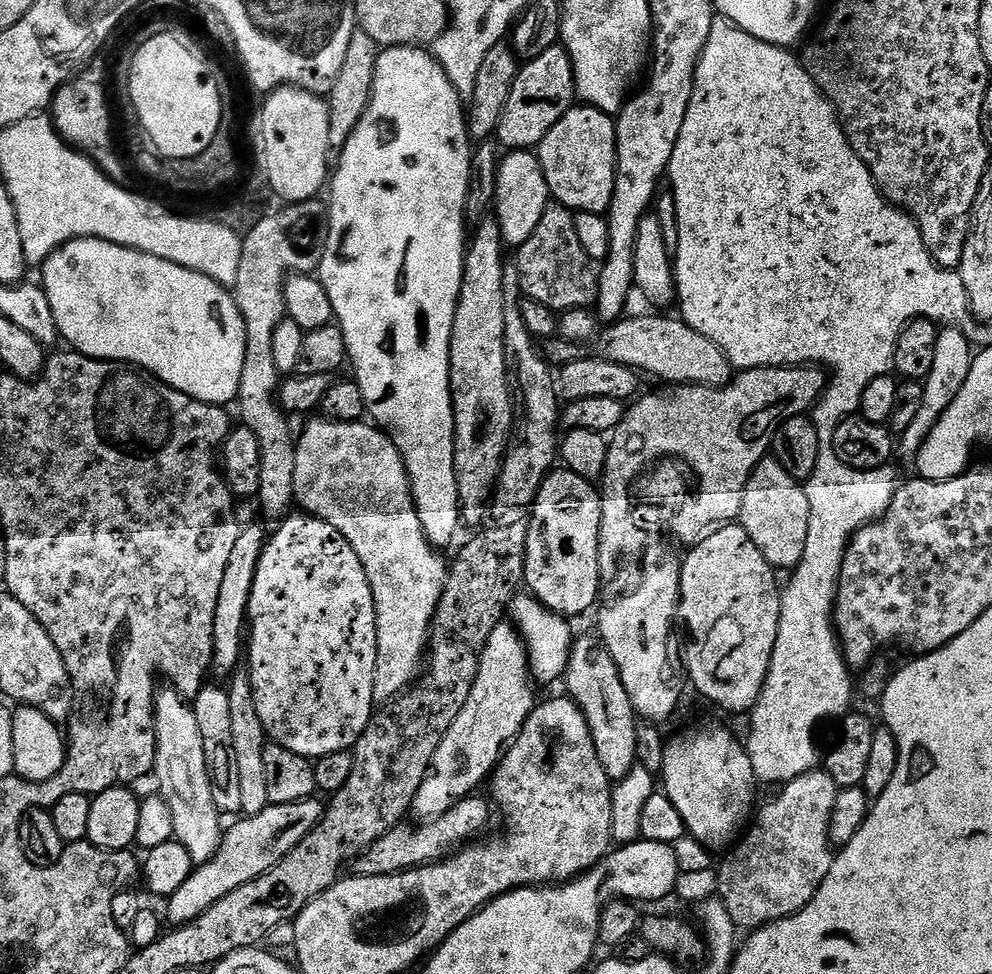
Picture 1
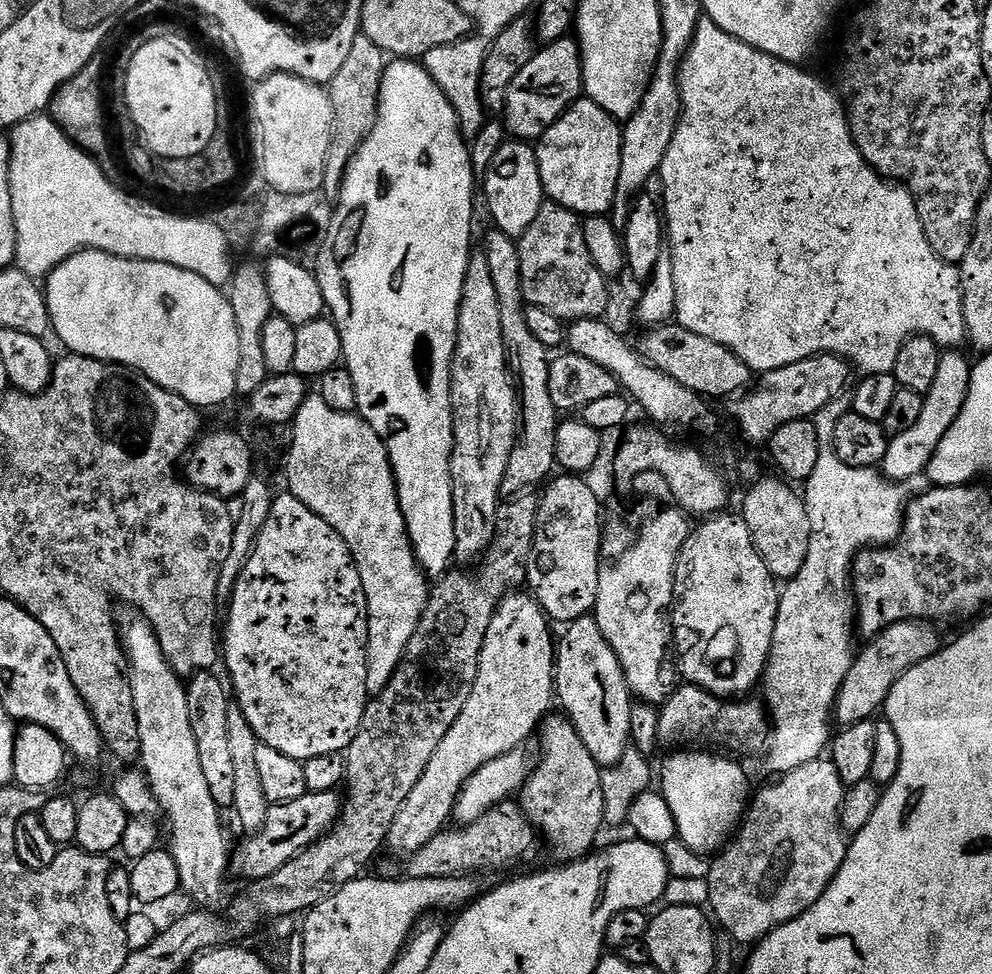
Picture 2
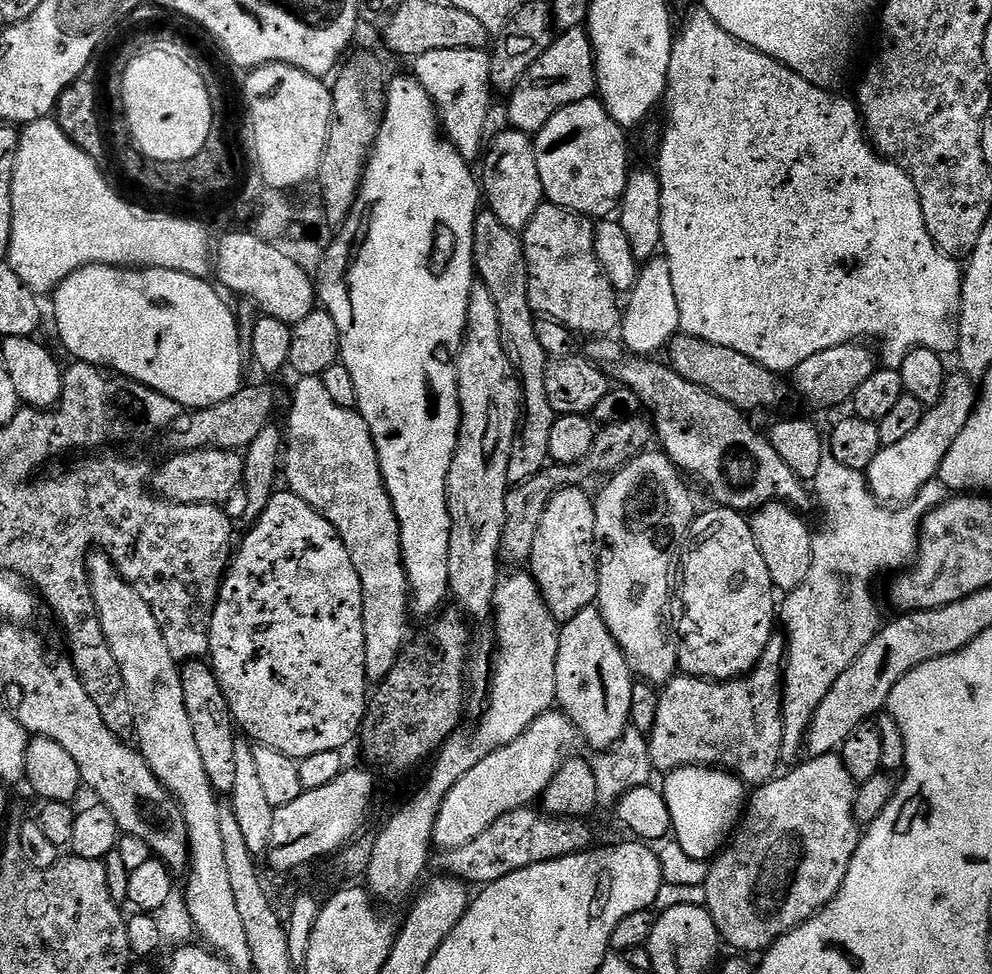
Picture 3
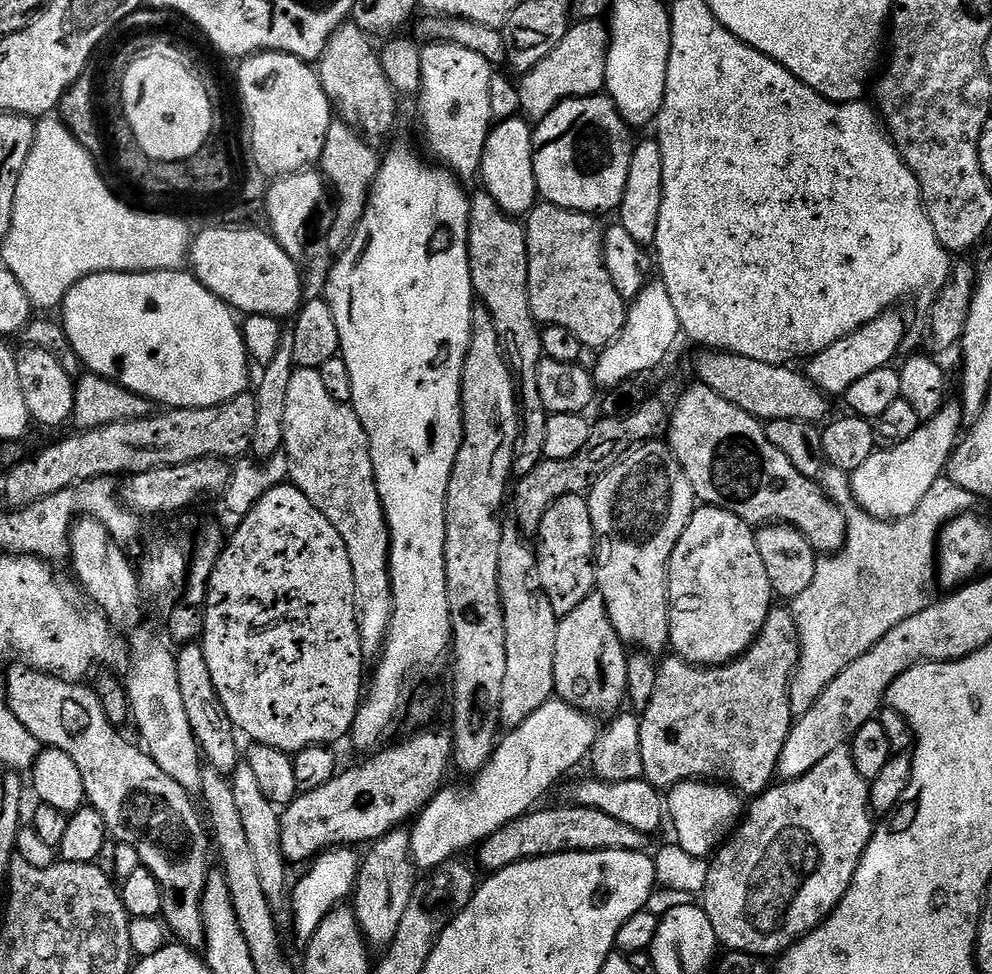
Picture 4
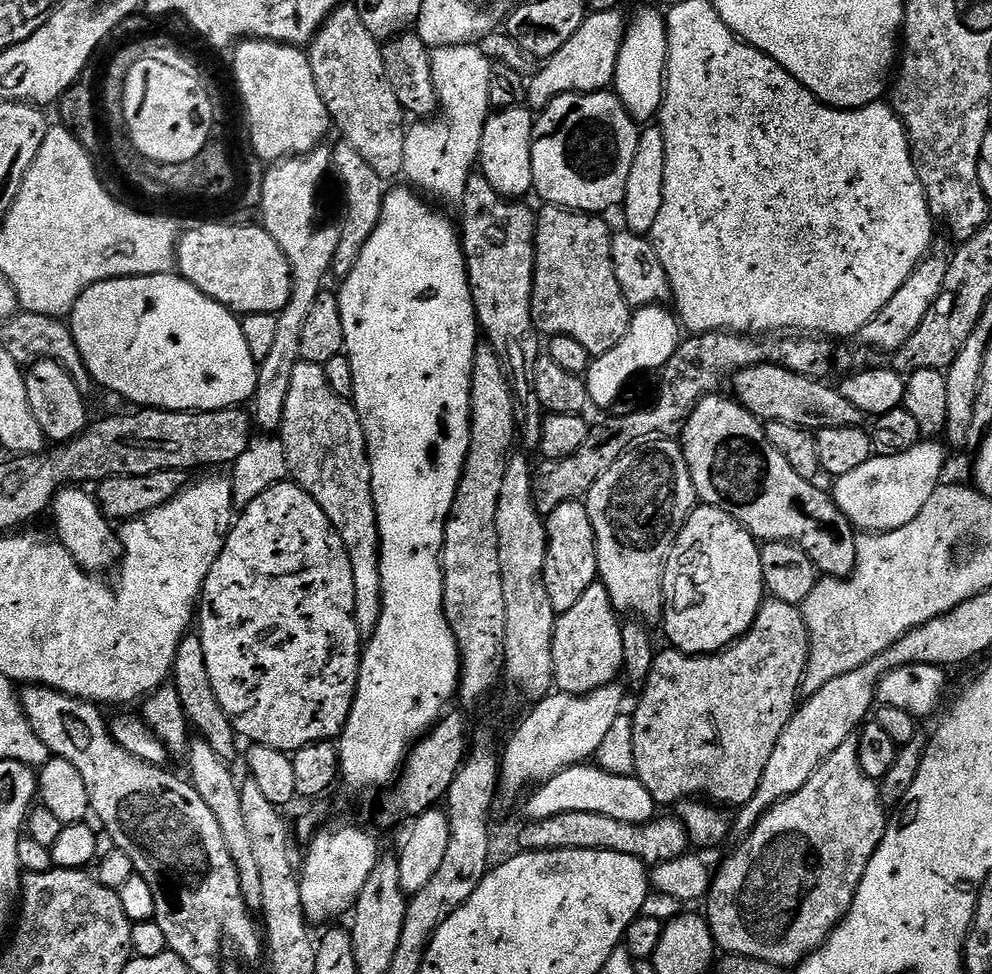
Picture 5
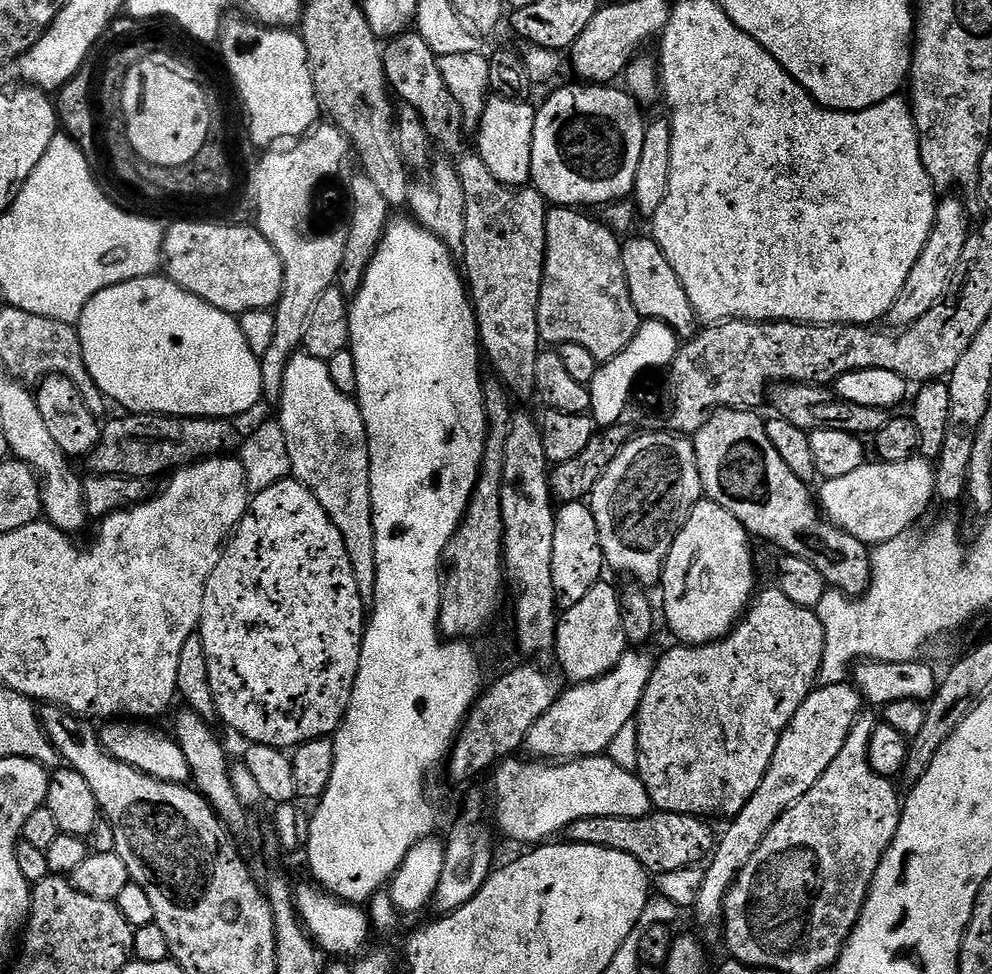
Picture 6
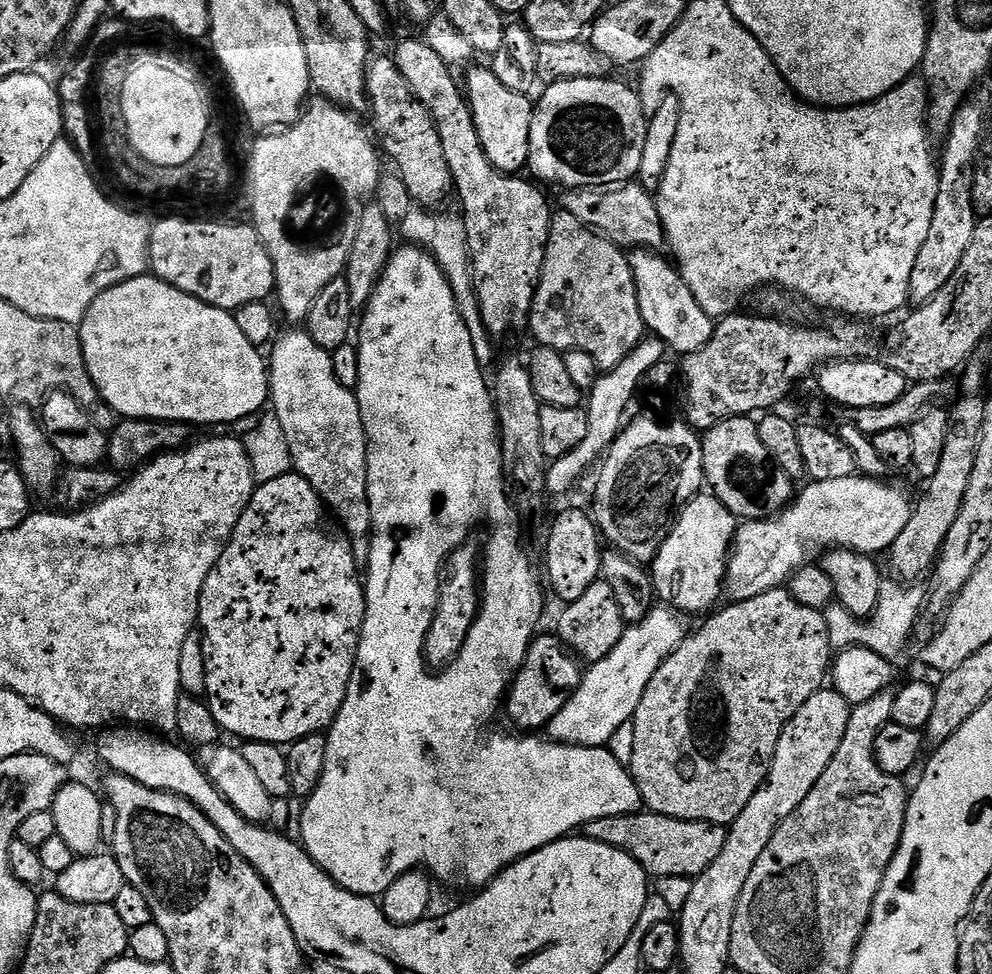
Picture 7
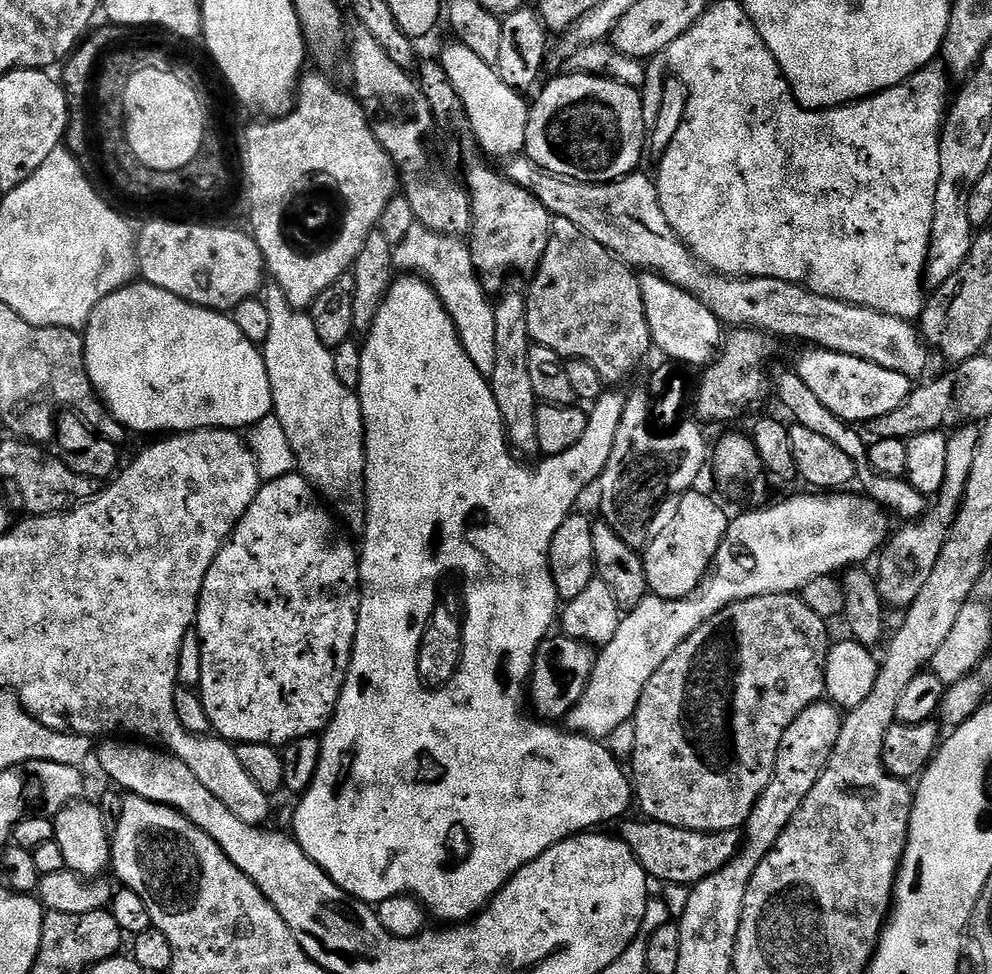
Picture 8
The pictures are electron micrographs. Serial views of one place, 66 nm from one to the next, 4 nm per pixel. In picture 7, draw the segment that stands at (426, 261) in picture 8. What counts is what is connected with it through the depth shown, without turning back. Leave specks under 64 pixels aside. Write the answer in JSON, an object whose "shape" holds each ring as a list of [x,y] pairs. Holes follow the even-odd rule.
{"shape":[[[414,210],[408,217],[402,221],[404,236],[409,245],[417,248],[423,248],[429,256],[436,259],[444,276],[450,284],[450,290],[456,299],[458,310],[466,322],[470,332],[470,338],[474,344],[474,354],[482,366],[488,366],[492,360],[493,341],[488,335],[482,314],[480,313],[480,303],[476,297],[475,290],[472,289],[472,268],[468,264],[468,243],[466,242],[466,226],[463,219],[452,216],[443,216],[440,210]]]}

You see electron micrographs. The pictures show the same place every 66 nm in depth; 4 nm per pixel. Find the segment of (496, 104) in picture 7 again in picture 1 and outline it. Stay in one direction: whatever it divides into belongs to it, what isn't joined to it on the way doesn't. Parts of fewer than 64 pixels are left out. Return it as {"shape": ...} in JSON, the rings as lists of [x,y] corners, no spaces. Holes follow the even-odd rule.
{"shape":[[[512,150],[504,155],[499,157],[496,165],[494,219],[500,228],[501,241],[508,246],[519,246],[526,242],[526,238],[530,238],[530,234],[534,234],[538,221],[550,203],[550,193],[546,174],[540,165],[540,157],[535,151]]]}

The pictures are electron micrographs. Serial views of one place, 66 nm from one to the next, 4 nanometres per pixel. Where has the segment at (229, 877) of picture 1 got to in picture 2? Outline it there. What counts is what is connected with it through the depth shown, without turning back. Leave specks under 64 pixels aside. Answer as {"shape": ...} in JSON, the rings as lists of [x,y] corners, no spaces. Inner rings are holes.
{"shape":[[[307,792],[302,798],[294,798],[294,802],[274,804],[268,809],[266,822],[259,832],[249,835],[248,841],[230,856],[230,868],[233,873],[244,879],[244,882],[270,878],[286,862],[300,856],[311,844],[316,844],[332,831],[340,819],[342,800],[336,792]]]}

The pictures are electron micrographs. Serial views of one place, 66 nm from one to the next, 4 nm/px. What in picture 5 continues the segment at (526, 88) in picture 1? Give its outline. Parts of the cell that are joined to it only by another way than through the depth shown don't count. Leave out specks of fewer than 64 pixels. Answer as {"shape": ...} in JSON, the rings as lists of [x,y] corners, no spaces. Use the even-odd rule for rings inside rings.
{"shape":[[[614,11],[592,12],[585,16],[570,42],[547,57],[527,81],[526,104],[529,109],[543,110],[554,98],[571,92],[602,92],[615,81],[618,54],[622,50],[626,31],[626,20],[620,15],[619,11]]]}

